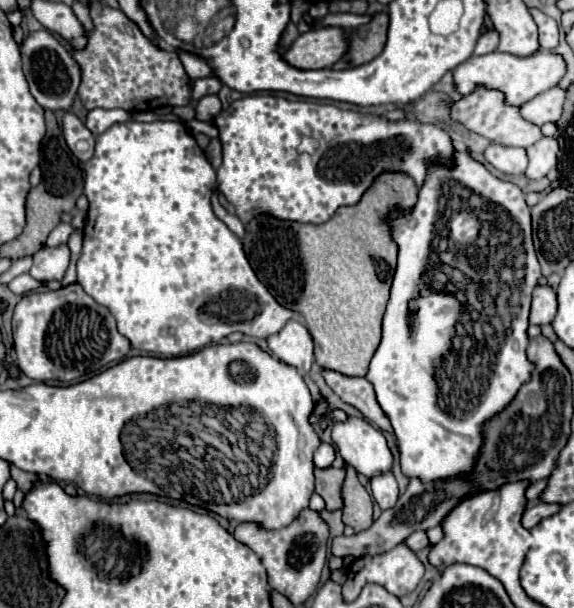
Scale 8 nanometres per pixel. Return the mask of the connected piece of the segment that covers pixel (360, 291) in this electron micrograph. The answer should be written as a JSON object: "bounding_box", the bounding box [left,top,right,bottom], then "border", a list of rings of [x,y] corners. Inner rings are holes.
{"bounding_box":[243,174,417,376],"border":[[[381,174],[361,196],[357,206],[341,206],[329,222],[321,226],[279,220],[269,214],[257,214],[245,224],[243,250],[253,264],[253,270],[275,300],[303,316],[303,322],[315,342],[315,362],[321,368],[331,368],[347,376],[365,376],[369,360],[381,340],[381,316],[389,300],[389,286],[397,260],[397,246],[391,240],[389,228],[383,222],[385,214],[399,206],[411,208],[417,202],[417,186],[407,174]]]}

